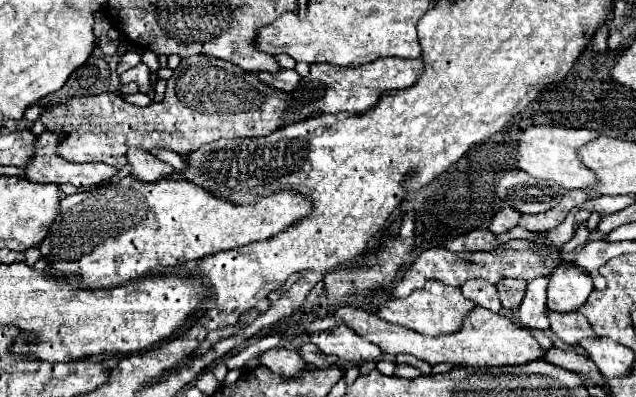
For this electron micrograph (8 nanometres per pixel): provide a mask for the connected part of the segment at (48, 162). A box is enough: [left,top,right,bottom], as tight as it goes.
[24,131,118,187]

